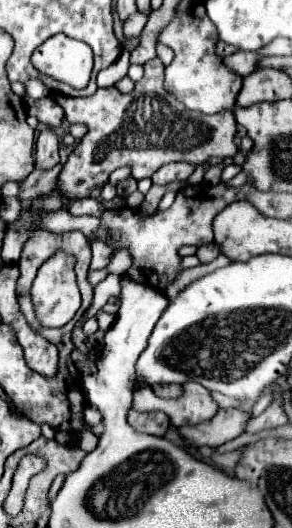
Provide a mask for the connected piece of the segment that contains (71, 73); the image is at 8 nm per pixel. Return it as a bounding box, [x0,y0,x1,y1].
[31,34,92,88]

